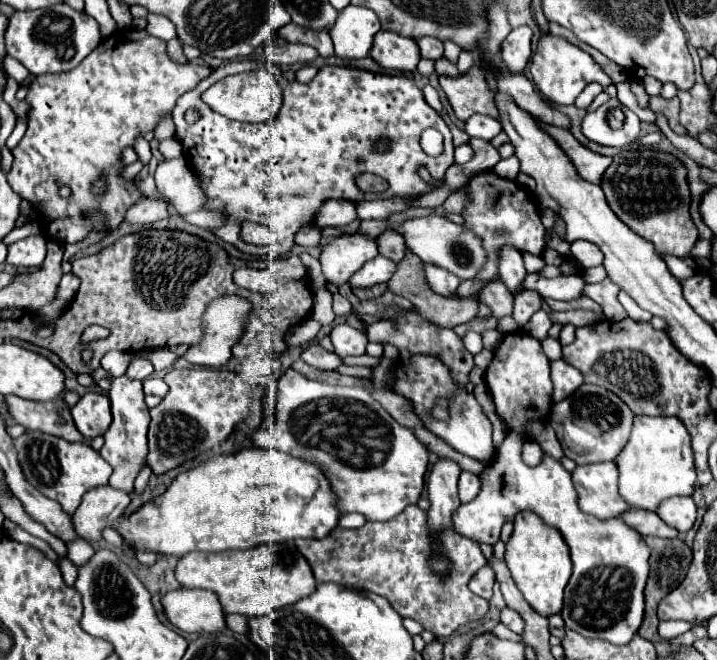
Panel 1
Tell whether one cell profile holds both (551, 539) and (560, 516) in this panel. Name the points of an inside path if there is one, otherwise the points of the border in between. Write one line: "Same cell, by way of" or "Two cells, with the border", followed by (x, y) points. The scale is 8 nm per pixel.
Two cells, with the border (520, 511), (534, 511), (537, 515), (541, 516), (541, 519), (546, 524), (556, 527), (561, 532), (570, 549), (572, 573)

